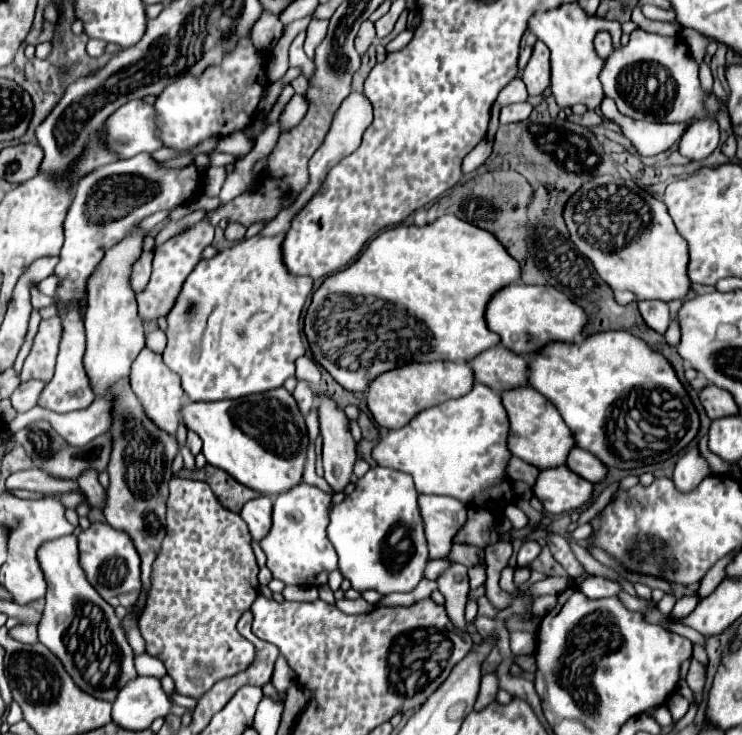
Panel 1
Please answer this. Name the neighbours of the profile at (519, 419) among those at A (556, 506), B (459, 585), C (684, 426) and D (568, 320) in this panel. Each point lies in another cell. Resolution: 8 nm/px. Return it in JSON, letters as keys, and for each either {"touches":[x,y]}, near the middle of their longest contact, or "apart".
{"A":{"touches":[552,467]},"B":"apart","C":{"touches":[555,410]},"D":"apart"}

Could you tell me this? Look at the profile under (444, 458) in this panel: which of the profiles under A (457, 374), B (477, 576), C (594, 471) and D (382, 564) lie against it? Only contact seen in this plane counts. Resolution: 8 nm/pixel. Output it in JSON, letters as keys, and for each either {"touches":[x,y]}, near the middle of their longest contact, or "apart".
{"A":{"touches":[430,407]},"B":"apart","C":"apart","D":{"touches":[404,473]}}

